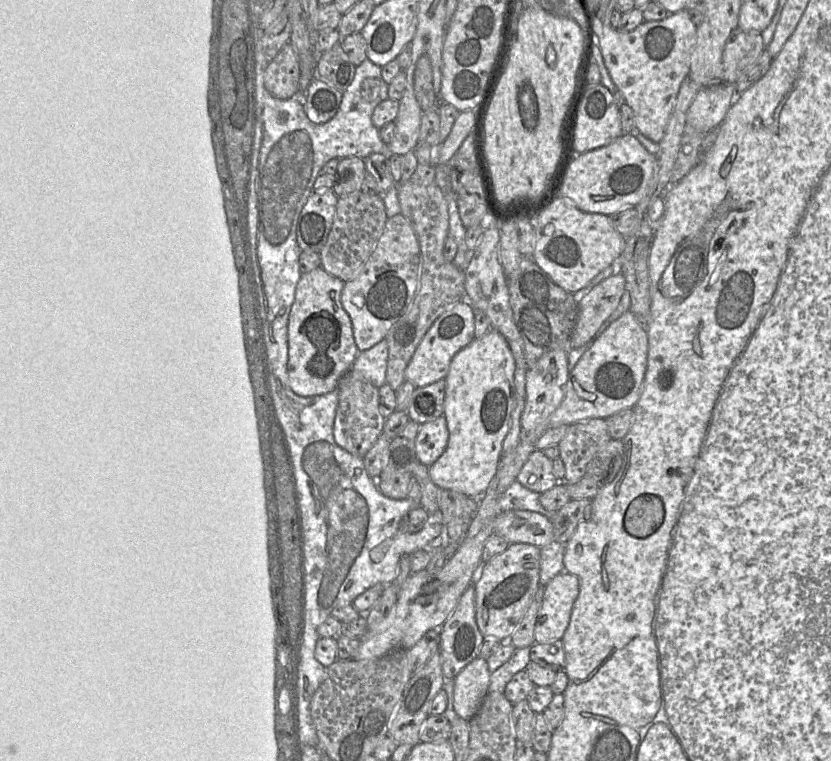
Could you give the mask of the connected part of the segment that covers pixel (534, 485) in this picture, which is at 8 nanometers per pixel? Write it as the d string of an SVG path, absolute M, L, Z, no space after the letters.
M538 449L528 457L517 476L517 481L539 494L553 488L559 482L553 472L552 460Z

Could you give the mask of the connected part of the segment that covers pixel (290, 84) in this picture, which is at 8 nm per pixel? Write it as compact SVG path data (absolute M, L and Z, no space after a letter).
M289 41L268 63L264 85L275 98L289 99L298 96L299 80L300 62Z

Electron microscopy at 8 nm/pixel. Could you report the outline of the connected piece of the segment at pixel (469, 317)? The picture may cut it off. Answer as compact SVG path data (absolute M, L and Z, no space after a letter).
M461 300L442 313L416 348L405 369L405 381L411 382L415 387L423 387L445 379L453 357L475 339L474 327L474 307L468 300Z

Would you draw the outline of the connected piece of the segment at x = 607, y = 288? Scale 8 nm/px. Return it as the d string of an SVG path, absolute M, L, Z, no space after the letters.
M614 273L592 288L578 303L576 323L570 338L572 349L591 341L617 308L626 289L622 273Z

